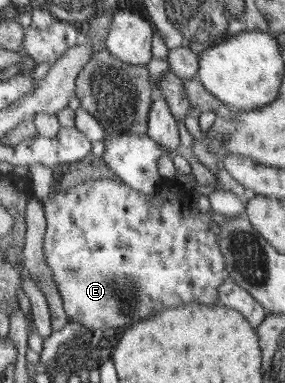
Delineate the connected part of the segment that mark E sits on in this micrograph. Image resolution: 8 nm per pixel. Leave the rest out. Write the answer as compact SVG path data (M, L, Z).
M93 178L69 190L58 191L50 194L42 201L46 211L48 226L46 229L44 246L47 265L53 270L55 283L64 299L66 312L70 315L71 322L83 323L85 329L121 328L123 325L133 325L141 319L151 317L157 311L162 312L167 308L185 305L186 303L199 302L209 305L220 304L220 287L230 280L226 259L218 244L218 235L213 233L213 219L210 210L201 214L191 204L190 191L175 183L175 179L162 180L156 187L154 195L145 195L142 191L135 190L120 179Z

